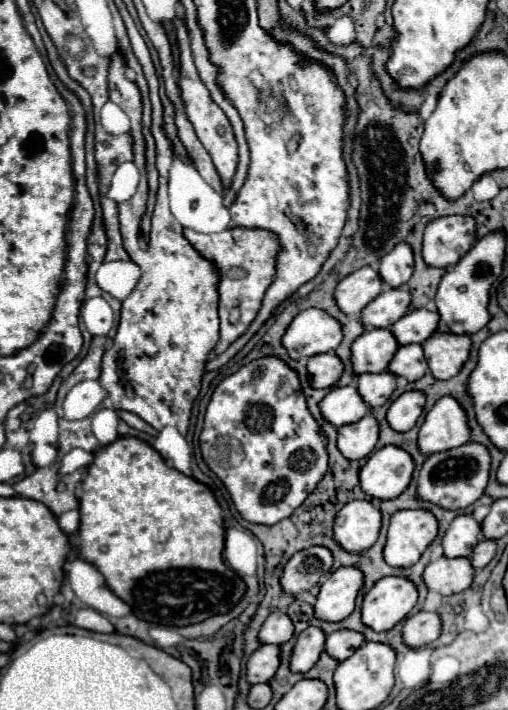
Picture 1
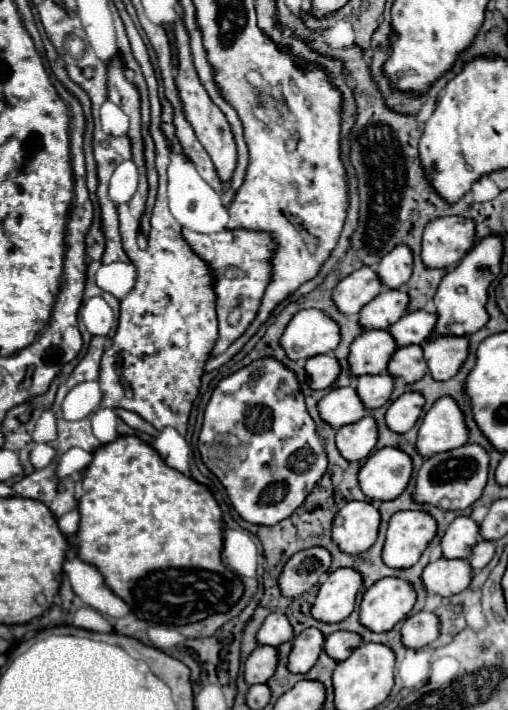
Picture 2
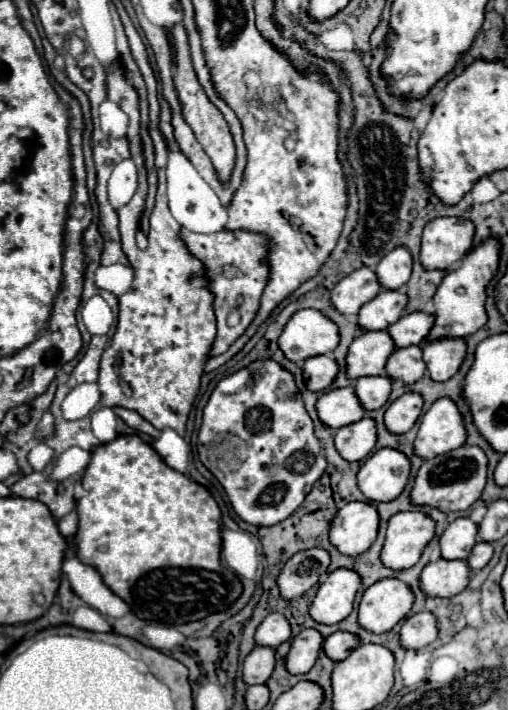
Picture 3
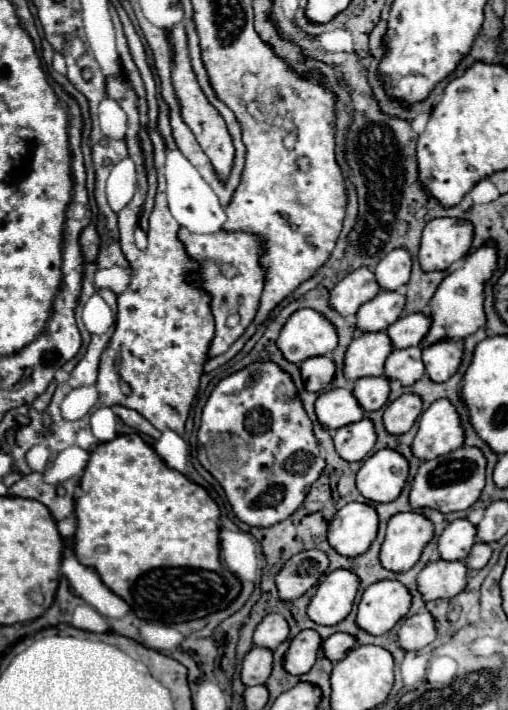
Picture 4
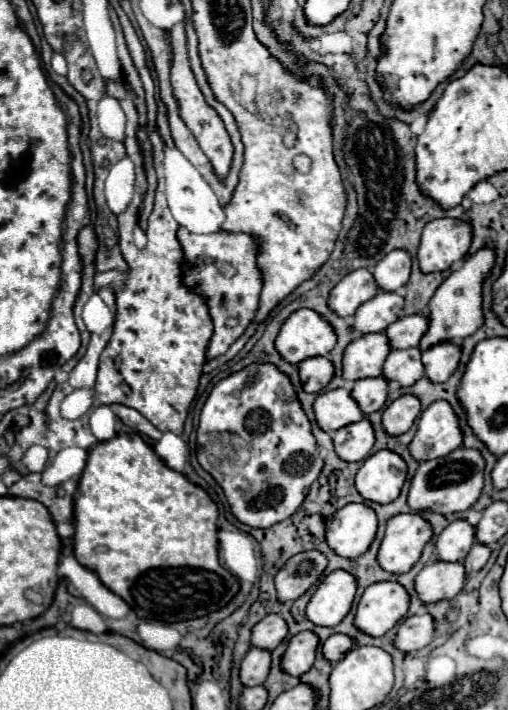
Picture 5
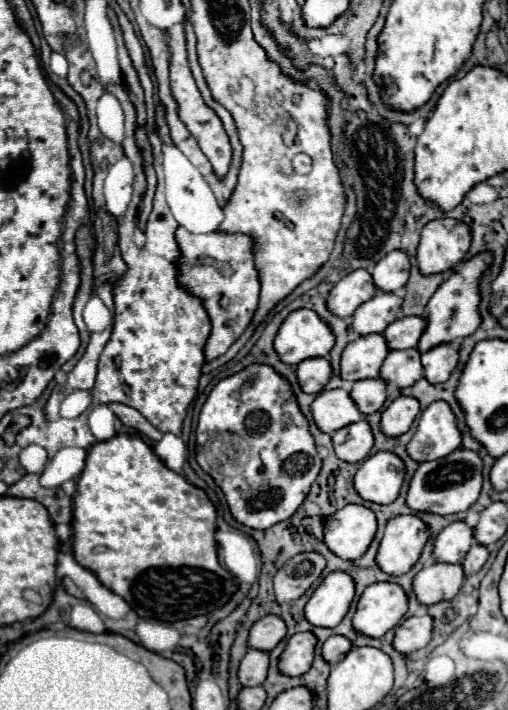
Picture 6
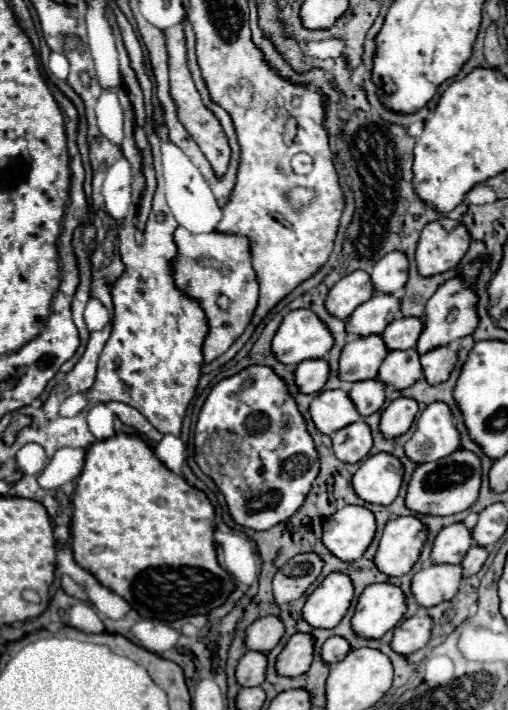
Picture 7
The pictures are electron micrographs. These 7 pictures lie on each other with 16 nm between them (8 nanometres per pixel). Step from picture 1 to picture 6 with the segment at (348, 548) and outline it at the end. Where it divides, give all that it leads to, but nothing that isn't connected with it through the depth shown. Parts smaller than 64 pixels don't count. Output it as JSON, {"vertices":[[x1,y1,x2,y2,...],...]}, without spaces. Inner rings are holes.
{"vertices":[[348,504,324,520,324,544,342,560,360,558,376,534,376,516,360,504]]}

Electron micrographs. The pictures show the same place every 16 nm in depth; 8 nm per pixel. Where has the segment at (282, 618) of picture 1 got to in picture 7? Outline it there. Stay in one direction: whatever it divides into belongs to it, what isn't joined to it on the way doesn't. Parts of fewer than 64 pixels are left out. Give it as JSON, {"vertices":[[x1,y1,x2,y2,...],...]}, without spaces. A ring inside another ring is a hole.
{"vertices":[[264,616,246,628,244,644,248,650,268,652,278,644,282,634,284,634,284,624,276,616]]}

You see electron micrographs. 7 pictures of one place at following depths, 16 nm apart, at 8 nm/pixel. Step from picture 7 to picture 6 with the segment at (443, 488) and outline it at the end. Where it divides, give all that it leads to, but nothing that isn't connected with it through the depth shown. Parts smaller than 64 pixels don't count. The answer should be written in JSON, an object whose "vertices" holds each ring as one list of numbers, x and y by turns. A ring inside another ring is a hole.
{"vertices":[[458,448,456,452,434,460,434,462,424,462,418,466,410,480,408,496,406,496,406,506,414,512,432,512,440,516,456,514,468,510,480,494,482,488,482,460,476,452]]}

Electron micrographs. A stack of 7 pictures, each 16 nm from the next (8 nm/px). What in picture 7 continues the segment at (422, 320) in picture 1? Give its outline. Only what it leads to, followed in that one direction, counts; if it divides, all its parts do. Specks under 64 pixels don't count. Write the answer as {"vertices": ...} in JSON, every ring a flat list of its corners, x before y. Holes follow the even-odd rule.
{"vertices":[[400,318,388,324,388,328,382,332,384,344,388,344,388,350,408,350,416,346,416,340,422,332,422,320,420,318]]}

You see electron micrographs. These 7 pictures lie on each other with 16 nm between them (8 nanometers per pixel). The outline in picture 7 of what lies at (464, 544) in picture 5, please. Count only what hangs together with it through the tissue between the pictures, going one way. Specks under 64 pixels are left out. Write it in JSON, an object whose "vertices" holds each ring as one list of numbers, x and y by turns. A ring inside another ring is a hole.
{"vertices":[[462,522,446,526,444,530,438,532,438,536,432,542,432,562,460,564,470,546,472,546,472,536]]}

